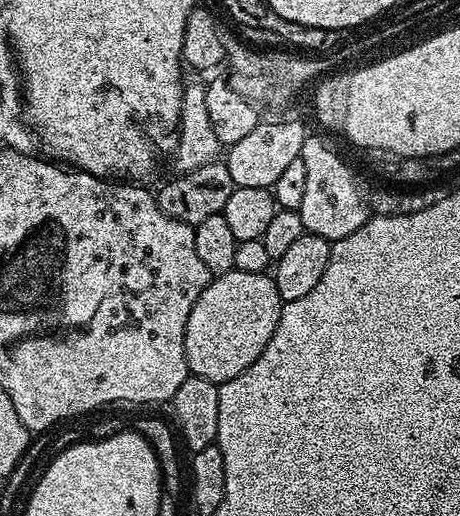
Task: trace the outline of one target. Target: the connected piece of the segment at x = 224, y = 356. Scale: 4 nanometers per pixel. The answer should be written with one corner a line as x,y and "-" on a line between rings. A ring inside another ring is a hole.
231,269
226,274
216,275
209,281
207,288
203,288
199,300
195,300
195,308
191,308
191,316
187,316
185,351
190,375
220,384
251,368
251,364
259,360
263,348
267,348
267,340
275,336
282,305
277,285
268,273
256,274

